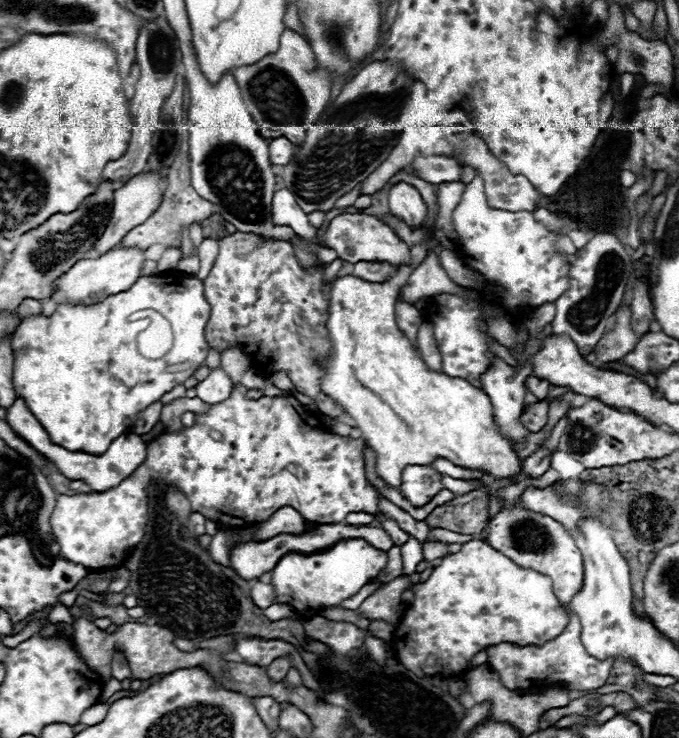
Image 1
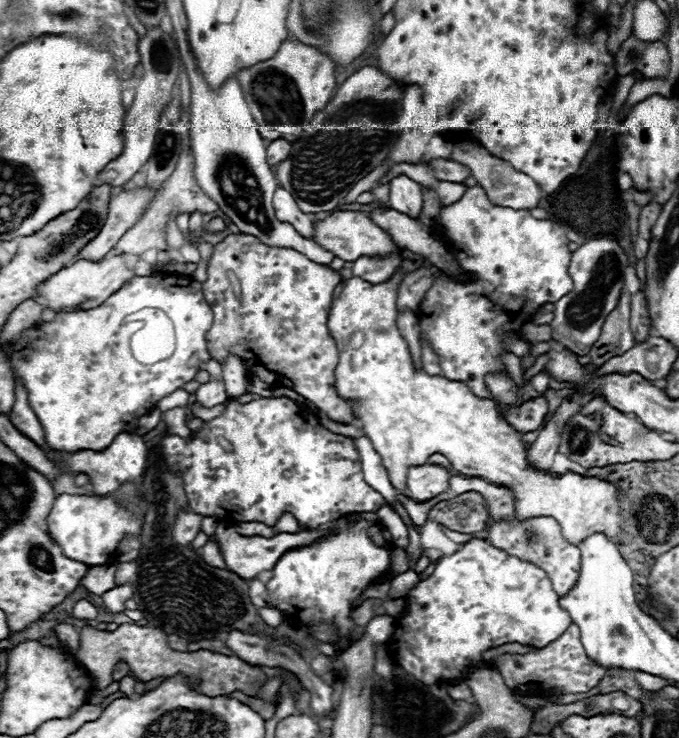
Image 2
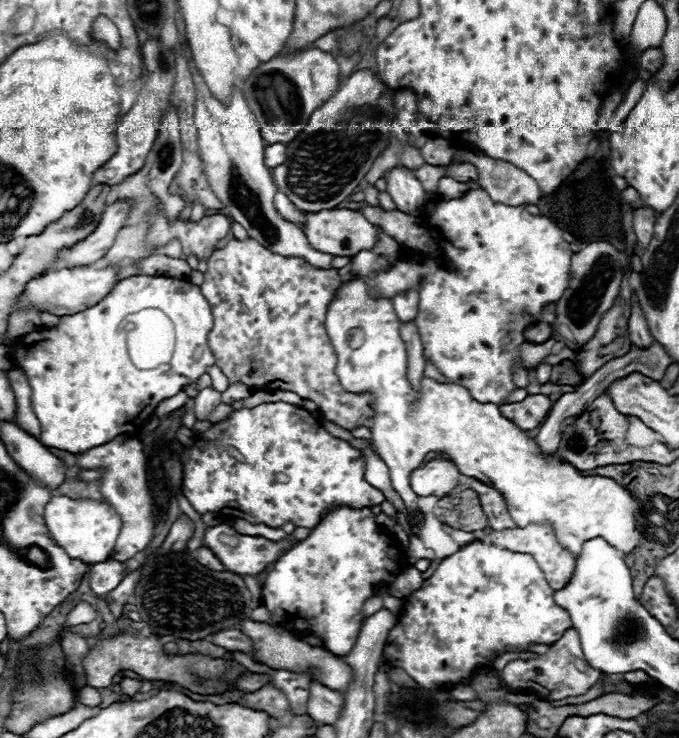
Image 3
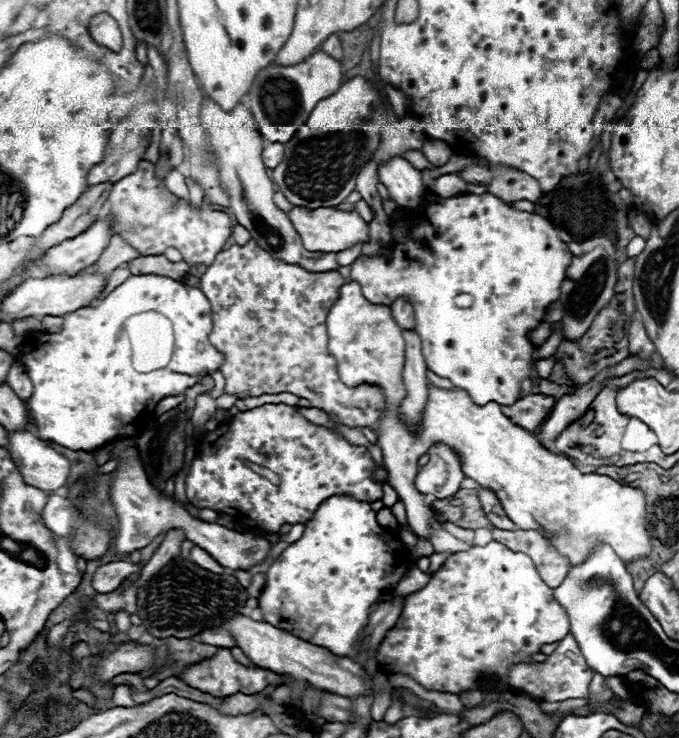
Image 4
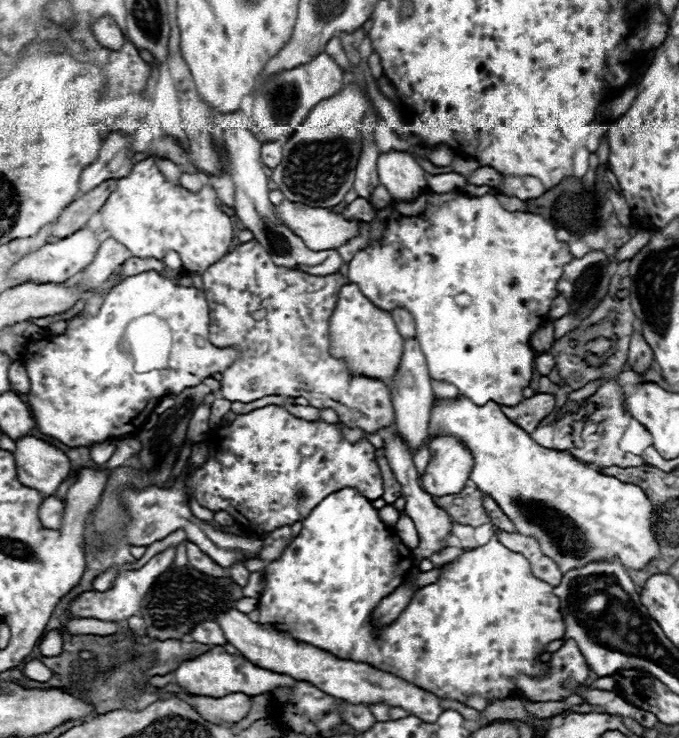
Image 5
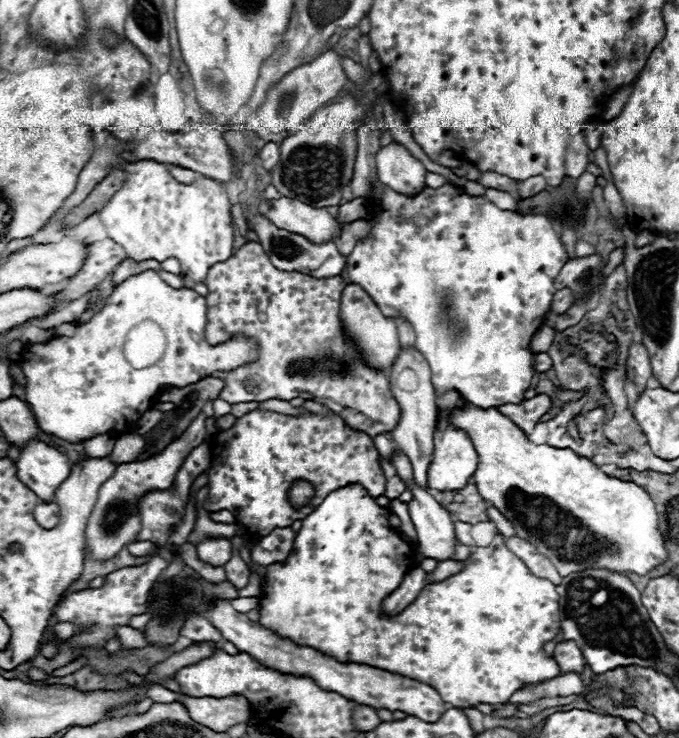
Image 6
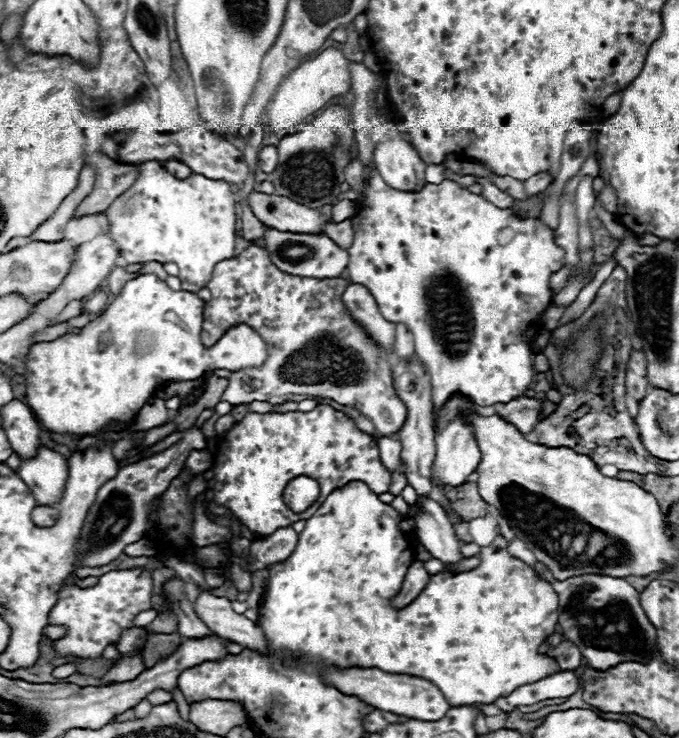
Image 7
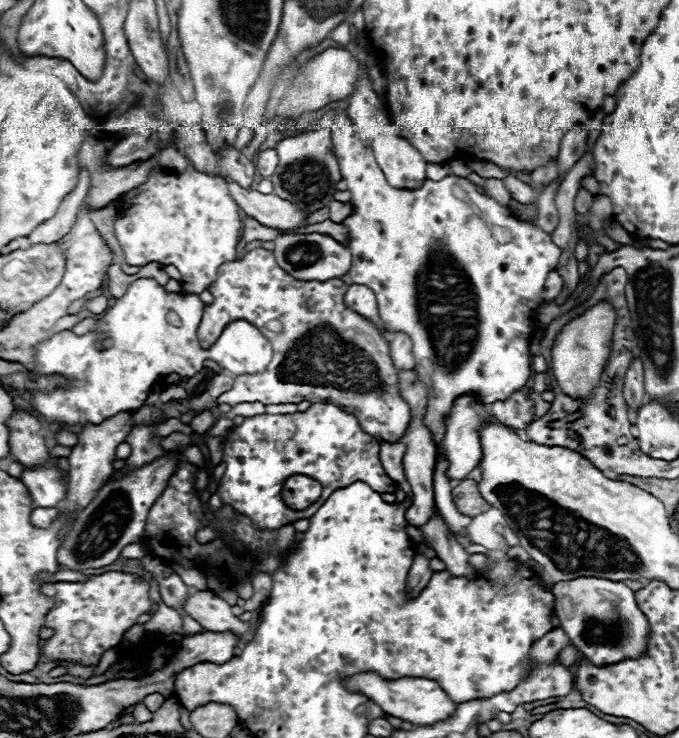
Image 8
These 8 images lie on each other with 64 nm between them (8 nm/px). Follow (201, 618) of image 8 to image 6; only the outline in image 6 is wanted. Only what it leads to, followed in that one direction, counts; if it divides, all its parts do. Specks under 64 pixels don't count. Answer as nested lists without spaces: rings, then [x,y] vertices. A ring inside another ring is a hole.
[[[218,600],[212,604],[212,608],[206,612],[206,618],[220,630],[220,634],[232,642],[240,652],[250,654],[254,660],[258,660],[260,664],[284,672],[284,674],[294,674],[294,676],[310,676],[322,690],[330,690],[336,692],[348,700],[354,700],[358,704],[366,704],[372,708],[388,708],[388,710],[400,710],[406,712],[408,716],[416,716],[424,722],[436,722],[440,720],[440,716],[450,708],[440,694],[416,680],[410,680],[406,676],[400,674],[392,674],[380,668],[372,668],[366,664],[344,664],[338,662],[310,646],[298,646],[288,638],[282,638],[278,634],[274,634],[272,630],[264,628],[258,622],[248,620],[246,614],[240,614],[232,608],[230,602]]]

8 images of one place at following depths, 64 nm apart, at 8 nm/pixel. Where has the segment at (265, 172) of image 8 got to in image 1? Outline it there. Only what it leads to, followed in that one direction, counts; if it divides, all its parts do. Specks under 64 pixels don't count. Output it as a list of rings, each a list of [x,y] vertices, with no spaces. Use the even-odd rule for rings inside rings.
[[[274,138],[270,142],[270,160],[272,164],[278,164],[278,166],[286,166],[292,162],[294,158],[294,148],[290,140],[286,138]]]

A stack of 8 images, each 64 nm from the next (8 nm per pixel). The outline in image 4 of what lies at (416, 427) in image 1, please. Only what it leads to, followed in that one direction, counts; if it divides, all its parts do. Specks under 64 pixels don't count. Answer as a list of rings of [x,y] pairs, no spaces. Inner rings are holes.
[[[348,282],[340,288],[340,296],[328,312],[326,328],[330,338],[328,350],[338,360],[338,374],[346,386],[350,388],[356,388],[360,384],[378,386],[384,392],[388,408],[390,404],[398,404],[404,400],[406,396],[406,386],[402,382],[404,338],[390,308],[384,308],[384,304],[372,304],[370,300],[364,298],[360,284]],[[428,384],[420,432],[408,430],[398,420],[384,420],[376,426],[376,434],[388,468],[388,482],[396,488],[406,506],[408,524],[420,538],[428,536],[432,518],[438,522],[444,522],[444,518],[426,508],[424,496],[414,488],[418,460],[434,444],[446,444],[460,456],[462,472],[468,478],[496,492],[508,518],[518,528],[542,532],[572,566],[584,562],[596,542],[610,544],[624,562],[650,554],[650,534],[644,528],[646,500],[638,488],[622,486],[602,474],[580,472],[570,458],[546,450],[528,430],[512,424],[496,402],[478,406],[460,388],[444,390]]]

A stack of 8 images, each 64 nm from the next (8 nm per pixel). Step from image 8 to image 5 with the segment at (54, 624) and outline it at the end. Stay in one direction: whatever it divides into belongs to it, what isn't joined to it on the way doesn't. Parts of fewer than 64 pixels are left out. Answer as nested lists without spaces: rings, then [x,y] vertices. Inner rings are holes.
[[[166,548],[164,552],[156,554],[148,564],[144,564],[140,570],[130,570],[130,572],[120,572],[114,586],[106,592],[84,592],[80,594],[72,604],[70,604],[70,616],[72,618],[98,618],[98,620],[108,620],[108,622],[118,622],[118,620],[128,620],[130,616],[140,612],[140,602],[144,592],[148,592],[148,588],[152,586],[152,582],[156,580],[156,576],[160,576],[172,562],[176,556],[176,548]]]

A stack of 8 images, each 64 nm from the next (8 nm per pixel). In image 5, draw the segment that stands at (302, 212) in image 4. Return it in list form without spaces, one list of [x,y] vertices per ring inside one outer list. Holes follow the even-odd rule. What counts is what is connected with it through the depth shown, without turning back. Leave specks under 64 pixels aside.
[[[284,200],[274,212],[310,250],[336,250],[360,234],[360,220],[348,220],[328,208],[310,208]]]

